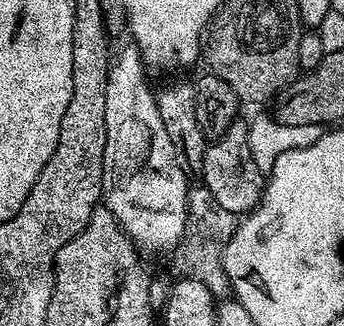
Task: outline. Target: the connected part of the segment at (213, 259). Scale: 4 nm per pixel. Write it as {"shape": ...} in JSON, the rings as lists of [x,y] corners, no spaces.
{"shape":[[[191,186],[187,189],[187,217],[181,223],[183,236],[173,253],[175,264],[179,267],[178,275],[209,286],[216,298],[226,297],[231,292],[231,283],[225,274],[223,251],[236,230],[236,213],[225,210],[225,206],[221,206],[207,188]]]}

